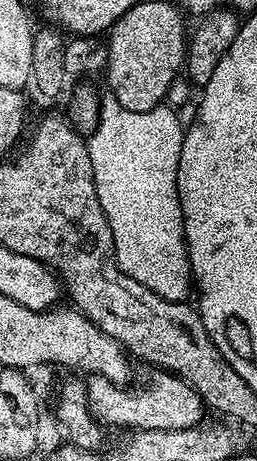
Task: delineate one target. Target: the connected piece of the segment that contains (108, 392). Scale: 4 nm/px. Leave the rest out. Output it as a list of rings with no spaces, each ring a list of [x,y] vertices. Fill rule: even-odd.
[[[163,370],[155,375],[152,384],[145,388],[121,386],[101,376],[88,376],[86,385],[93,415],[105,425],[118,424],[127,430],[186,430],[199,425],[202,401],[188,381]]]

